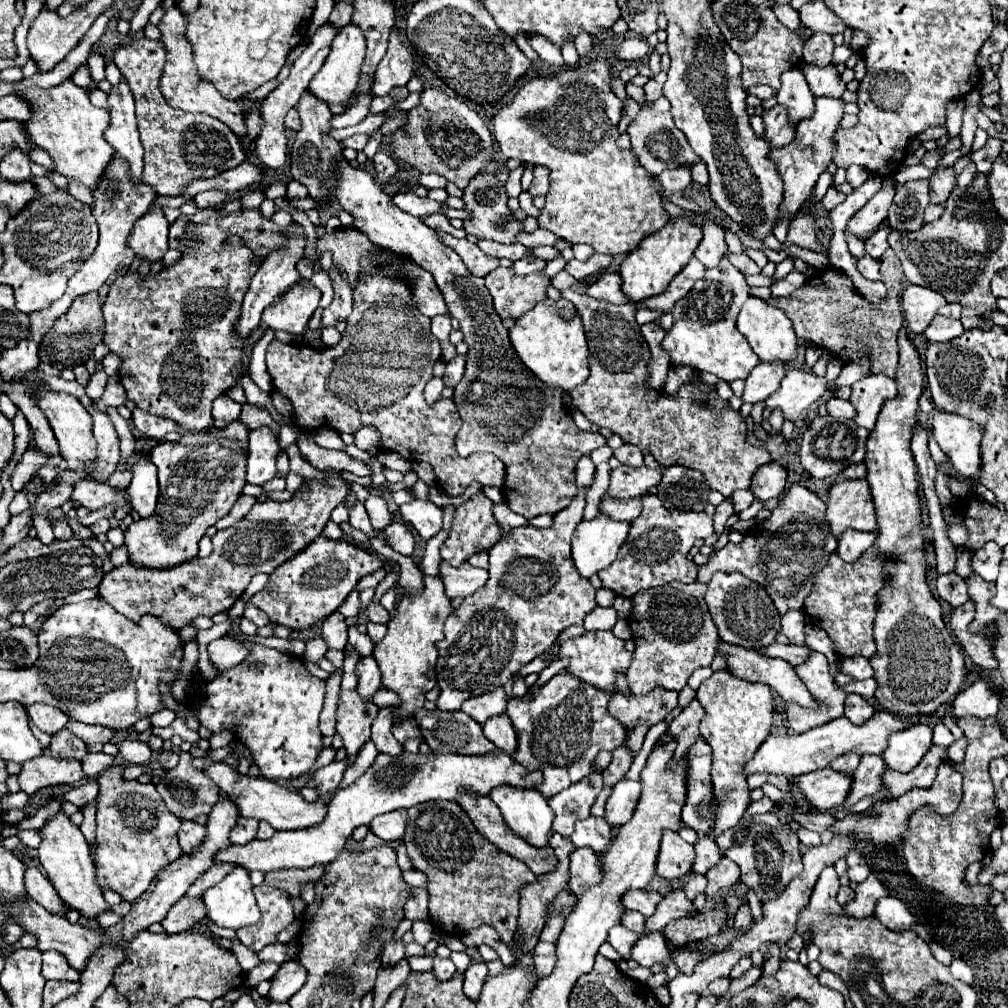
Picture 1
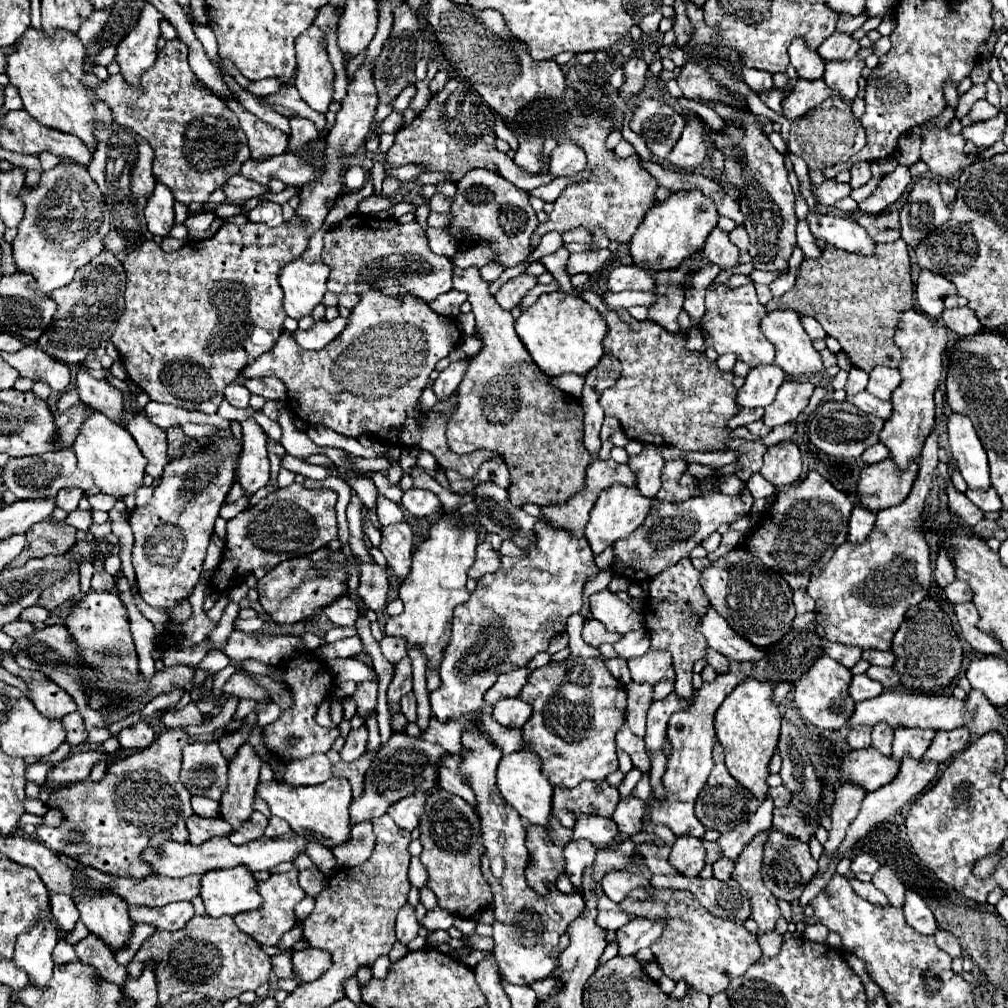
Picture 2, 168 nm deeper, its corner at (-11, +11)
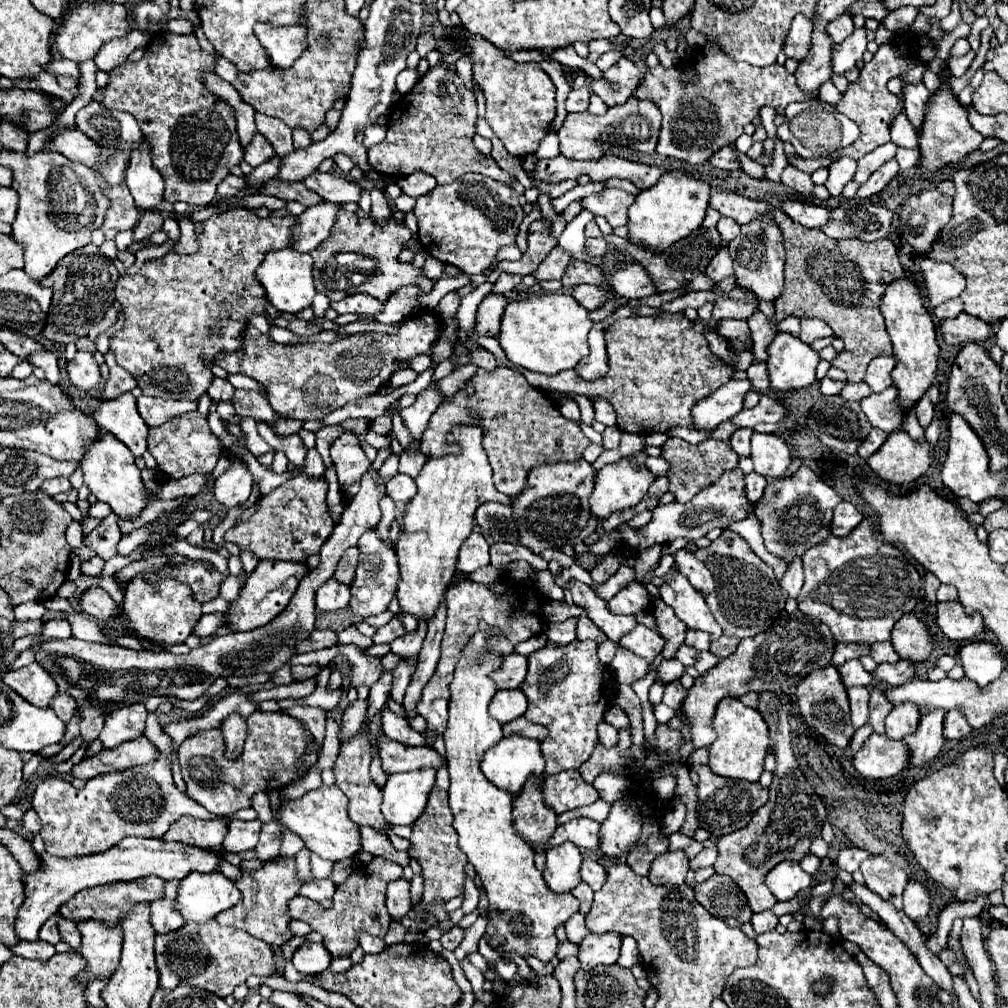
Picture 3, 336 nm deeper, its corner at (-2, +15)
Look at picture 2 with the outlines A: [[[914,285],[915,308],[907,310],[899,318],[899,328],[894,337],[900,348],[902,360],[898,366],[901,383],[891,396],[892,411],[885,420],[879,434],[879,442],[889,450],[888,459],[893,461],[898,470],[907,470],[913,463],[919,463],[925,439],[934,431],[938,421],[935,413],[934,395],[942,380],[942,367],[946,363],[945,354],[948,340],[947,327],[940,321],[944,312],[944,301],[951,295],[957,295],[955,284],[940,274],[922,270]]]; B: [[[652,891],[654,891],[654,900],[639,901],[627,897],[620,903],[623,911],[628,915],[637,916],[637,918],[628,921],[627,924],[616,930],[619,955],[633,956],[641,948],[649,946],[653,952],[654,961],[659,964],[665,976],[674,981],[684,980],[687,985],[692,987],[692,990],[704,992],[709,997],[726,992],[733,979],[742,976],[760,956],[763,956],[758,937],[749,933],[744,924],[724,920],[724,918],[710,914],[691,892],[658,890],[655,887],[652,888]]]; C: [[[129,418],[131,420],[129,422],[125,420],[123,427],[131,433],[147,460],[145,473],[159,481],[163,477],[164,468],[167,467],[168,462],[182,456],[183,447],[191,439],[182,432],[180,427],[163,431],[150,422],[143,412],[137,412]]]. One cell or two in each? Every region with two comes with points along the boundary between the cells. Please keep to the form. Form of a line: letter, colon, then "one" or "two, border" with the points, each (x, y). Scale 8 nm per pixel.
A: two, border (915, 307), (929, 318), (939, 320)
B: two, border (637, 917), (664, 920), (660, 935), (649, 946)
C: two, border (166, 431), (166, 453), (169, 460)

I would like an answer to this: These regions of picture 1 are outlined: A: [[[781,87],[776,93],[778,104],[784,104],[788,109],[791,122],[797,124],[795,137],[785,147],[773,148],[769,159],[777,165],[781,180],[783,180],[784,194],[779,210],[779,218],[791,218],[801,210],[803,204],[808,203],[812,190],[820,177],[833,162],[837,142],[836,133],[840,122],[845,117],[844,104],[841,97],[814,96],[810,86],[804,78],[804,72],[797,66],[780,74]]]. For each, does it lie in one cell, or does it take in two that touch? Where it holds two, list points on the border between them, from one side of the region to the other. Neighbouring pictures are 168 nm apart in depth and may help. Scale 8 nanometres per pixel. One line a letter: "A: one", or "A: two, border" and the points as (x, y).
A: two, border (815, 96), (812, 100), (812, 113), (797, 124)

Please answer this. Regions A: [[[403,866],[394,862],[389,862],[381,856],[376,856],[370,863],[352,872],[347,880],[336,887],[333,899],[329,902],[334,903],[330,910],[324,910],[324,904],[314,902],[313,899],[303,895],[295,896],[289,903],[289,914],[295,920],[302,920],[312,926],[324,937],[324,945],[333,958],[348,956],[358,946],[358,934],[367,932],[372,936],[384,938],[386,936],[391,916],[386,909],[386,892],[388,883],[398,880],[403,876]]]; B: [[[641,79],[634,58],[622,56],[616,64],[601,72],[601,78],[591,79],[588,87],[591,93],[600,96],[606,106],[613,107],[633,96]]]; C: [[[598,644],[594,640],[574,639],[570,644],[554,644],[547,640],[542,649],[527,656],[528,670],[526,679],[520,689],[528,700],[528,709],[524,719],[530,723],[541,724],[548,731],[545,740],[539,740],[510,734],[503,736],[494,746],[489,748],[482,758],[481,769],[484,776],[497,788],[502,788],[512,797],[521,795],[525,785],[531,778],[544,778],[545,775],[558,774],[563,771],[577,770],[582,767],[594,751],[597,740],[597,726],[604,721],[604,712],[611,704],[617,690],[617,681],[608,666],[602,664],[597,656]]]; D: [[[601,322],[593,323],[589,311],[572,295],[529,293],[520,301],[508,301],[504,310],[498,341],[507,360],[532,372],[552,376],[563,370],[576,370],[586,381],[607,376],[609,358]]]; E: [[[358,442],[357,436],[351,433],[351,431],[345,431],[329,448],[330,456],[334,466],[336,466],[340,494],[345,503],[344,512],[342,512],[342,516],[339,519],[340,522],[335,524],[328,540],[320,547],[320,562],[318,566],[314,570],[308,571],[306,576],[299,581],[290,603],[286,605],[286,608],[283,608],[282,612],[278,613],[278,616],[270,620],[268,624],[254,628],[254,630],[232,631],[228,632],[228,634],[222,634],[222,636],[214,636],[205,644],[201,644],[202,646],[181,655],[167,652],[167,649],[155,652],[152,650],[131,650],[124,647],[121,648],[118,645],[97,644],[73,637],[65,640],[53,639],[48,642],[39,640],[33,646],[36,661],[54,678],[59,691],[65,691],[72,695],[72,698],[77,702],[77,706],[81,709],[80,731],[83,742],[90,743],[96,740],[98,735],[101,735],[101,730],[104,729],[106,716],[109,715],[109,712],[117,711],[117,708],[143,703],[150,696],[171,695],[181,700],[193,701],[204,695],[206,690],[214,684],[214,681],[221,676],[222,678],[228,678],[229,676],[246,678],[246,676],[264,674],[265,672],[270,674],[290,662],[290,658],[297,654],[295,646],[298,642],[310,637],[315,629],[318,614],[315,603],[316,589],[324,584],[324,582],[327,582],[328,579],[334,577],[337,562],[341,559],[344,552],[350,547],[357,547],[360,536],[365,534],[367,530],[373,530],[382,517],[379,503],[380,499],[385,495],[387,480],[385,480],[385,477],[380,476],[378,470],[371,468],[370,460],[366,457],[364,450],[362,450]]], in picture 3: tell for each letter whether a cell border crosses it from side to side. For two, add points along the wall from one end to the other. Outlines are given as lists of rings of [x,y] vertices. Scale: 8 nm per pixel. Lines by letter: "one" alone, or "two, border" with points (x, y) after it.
A: one
B: one
C: two, border (541, 743), (538, 746), (541, 756), (545, 761), (545, 774)
D: two, border (593, 323), (587, 334), (589, 351), (573, 367)
E: two, border (370, 468), (361, 476), (356, 495), (345, 505)

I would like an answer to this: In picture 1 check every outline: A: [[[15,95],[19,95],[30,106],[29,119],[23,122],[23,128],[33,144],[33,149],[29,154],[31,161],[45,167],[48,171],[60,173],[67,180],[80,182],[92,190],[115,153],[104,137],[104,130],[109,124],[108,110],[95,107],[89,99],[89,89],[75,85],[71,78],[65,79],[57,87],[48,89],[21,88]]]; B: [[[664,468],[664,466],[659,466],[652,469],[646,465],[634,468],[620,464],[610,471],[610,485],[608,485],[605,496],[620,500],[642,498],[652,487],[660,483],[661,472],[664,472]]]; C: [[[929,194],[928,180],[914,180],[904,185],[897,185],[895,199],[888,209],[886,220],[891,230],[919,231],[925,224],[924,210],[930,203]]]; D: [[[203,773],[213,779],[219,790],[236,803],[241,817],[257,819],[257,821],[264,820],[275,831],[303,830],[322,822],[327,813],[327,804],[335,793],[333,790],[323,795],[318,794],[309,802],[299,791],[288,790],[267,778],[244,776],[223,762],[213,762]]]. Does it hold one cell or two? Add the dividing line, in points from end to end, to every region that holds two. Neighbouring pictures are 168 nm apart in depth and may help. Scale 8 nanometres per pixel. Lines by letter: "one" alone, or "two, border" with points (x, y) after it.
A: two, border (33, 145), (35, 144), (51, 159), (55, 170)
B: one
C: one
D: one

